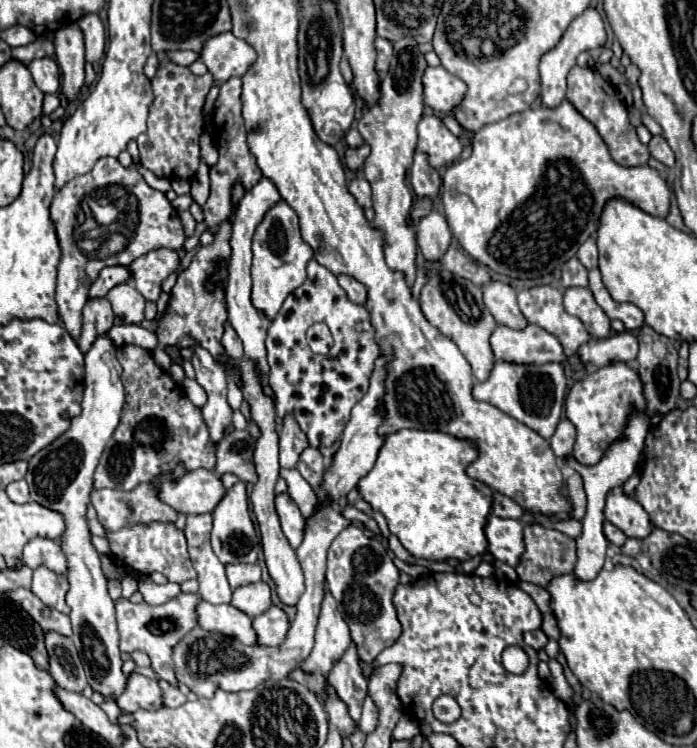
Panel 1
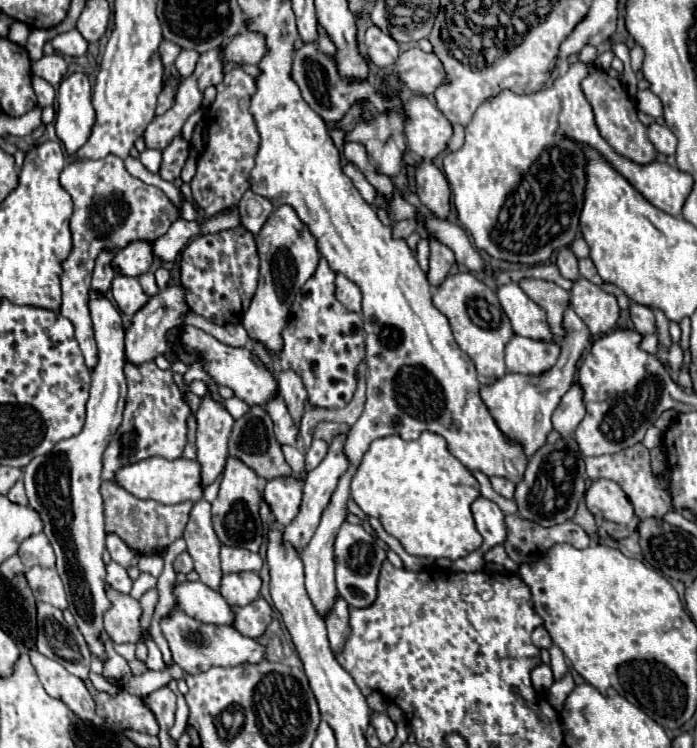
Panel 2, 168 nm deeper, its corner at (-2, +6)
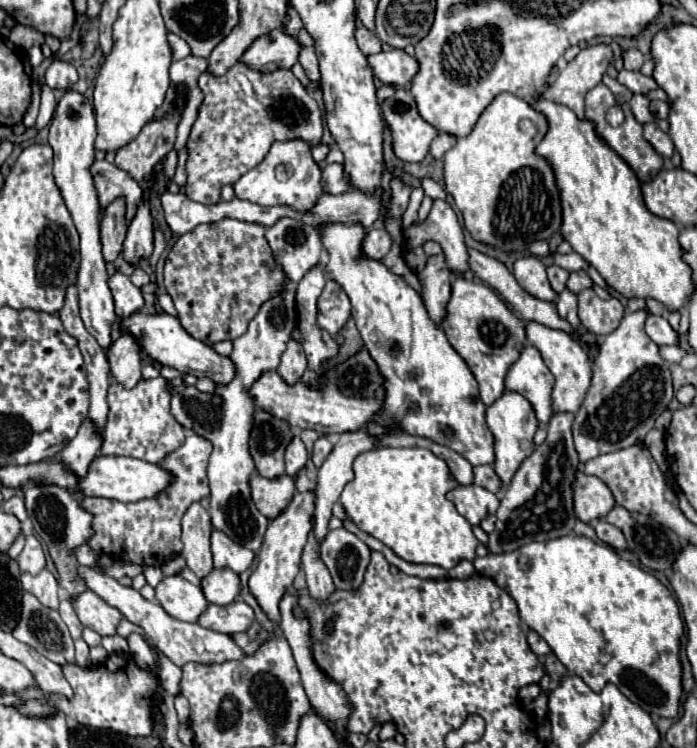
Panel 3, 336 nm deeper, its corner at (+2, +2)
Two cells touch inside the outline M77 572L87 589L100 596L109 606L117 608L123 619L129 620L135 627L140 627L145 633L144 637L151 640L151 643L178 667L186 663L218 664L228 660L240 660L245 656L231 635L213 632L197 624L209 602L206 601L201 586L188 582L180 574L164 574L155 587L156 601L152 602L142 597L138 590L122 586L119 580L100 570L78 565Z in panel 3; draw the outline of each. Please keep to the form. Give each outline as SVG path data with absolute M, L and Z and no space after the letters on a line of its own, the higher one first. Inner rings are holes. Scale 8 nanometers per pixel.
M78 565L77 572L84 580L87 589L100 596L109 606L117 608L122 613L123 619L129 620L135 624L135 627L140 627L145 633L144 637L151 640L151 643L154 643L158 650L178 667L186 663L218 664L228 660L240 660L245 656L242 649L234 643L231 635L210 631L209 628L204 628L197 623L177 620L169 616L157 601L147 600L140 595L138 590L122 586L119 580L115 580L100 570Z
M164 574L155 587L155 594L157 603L166 613L182 622L197 623L209 604L201 586L188 582L180 574Z

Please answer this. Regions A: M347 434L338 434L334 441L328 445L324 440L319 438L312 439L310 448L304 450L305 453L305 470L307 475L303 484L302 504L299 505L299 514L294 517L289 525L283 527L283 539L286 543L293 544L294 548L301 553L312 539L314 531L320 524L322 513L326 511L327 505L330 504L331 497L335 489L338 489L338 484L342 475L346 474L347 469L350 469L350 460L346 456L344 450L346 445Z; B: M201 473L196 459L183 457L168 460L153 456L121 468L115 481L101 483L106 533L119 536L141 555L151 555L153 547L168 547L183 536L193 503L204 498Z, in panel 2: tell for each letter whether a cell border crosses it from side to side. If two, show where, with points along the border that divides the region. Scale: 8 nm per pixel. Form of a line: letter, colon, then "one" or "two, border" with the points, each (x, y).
A: two, border (329, 445), (324, 457), (317, 466), (307, 473)
B: two, border (114, 481), (143, 500), (155, 500), (164, 504), (188, 500), (192, 503)

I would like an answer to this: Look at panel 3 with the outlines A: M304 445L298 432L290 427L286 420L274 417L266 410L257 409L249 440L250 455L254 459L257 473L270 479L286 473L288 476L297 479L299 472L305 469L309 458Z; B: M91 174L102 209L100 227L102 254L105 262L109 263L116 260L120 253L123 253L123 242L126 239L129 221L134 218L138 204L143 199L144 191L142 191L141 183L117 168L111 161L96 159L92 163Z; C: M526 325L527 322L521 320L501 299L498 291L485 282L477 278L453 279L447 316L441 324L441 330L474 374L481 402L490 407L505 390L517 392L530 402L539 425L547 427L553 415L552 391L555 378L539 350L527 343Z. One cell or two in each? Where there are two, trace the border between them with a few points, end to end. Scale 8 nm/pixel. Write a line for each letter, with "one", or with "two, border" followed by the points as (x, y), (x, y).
A: two, border (297, 435), (290, 441), (284, 452), (285, 472)
B: two, border (102, 209), (110, 201), (120, 196), (124, 200), (125, 218), (128, 221)
C: two, border (527, 343), (521, 349), (517, 359), (507, 369), (504, 378), (505, 389)

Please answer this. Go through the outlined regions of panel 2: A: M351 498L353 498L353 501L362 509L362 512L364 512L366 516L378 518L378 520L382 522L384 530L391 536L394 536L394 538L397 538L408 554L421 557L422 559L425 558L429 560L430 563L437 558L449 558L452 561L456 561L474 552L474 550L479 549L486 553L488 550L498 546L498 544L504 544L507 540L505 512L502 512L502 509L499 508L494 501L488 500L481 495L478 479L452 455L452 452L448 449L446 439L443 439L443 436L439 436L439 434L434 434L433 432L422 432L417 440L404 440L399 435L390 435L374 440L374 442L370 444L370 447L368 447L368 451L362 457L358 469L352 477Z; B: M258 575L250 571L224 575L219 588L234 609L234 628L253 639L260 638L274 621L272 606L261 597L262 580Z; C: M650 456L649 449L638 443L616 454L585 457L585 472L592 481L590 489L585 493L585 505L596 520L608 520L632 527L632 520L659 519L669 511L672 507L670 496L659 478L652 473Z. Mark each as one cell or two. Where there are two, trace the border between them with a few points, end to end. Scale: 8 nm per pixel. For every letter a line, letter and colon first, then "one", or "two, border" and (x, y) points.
A: two, border (481, 495), (470, 505), (475, 527), (482, 538), (481, 548)
B: two, border (261, 597), (245, 605), (233, 607)
C: two, border (592, 481), (600, 477), (611, 479), (629, 499), (636, 519)

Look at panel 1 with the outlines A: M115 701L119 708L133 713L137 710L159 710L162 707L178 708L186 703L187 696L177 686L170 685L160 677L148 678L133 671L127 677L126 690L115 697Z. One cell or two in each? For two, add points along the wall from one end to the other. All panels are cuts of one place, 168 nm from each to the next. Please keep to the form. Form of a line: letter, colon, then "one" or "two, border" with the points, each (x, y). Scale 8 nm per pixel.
A: two, border (155, 678), (160, 692), (163, 706)

